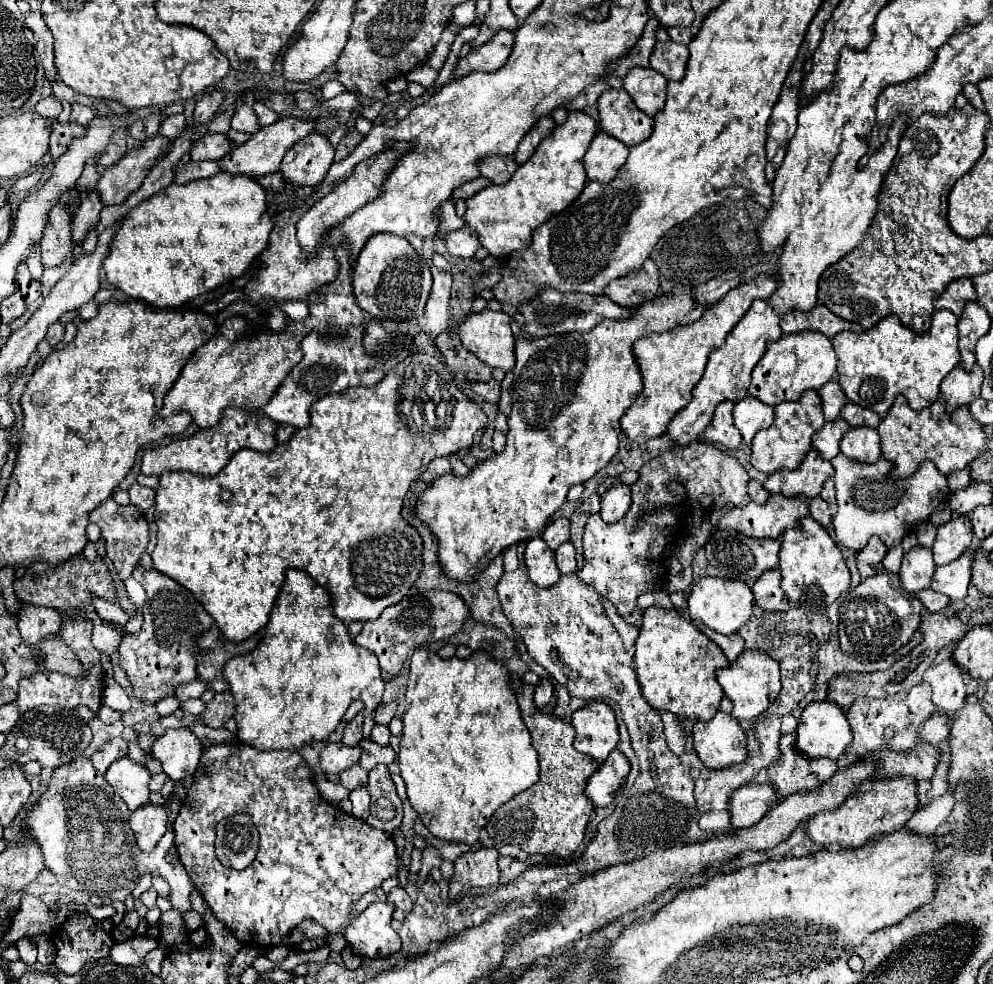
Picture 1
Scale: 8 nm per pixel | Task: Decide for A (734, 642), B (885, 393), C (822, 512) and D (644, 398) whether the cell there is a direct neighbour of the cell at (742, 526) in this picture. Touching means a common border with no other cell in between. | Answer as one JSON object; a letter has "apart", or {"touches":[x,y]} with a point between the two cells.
{"A":"apart","B":"apart","C":{"touches":[807,507]},"D":"apart"}

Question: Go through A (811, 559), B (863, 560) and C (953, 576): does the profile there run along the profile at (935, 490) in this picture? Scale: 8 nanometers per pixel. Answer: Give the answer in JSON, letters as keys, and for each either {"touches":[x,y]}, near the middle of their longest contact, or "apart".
{"A":{"touches":[836,541]},"B":{"touches":[870,538]},"C":"apart"}

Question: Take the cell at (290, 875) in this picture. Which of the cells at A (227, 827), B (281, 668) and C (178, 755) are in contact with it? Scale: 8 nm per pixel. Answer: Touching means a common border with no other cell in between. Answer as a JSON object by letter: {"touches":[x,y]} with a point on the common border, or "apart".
{"A":{"touches":[215,849]},"B":{"touches":[264,750]},"C":{"touches":[198,762]}}

